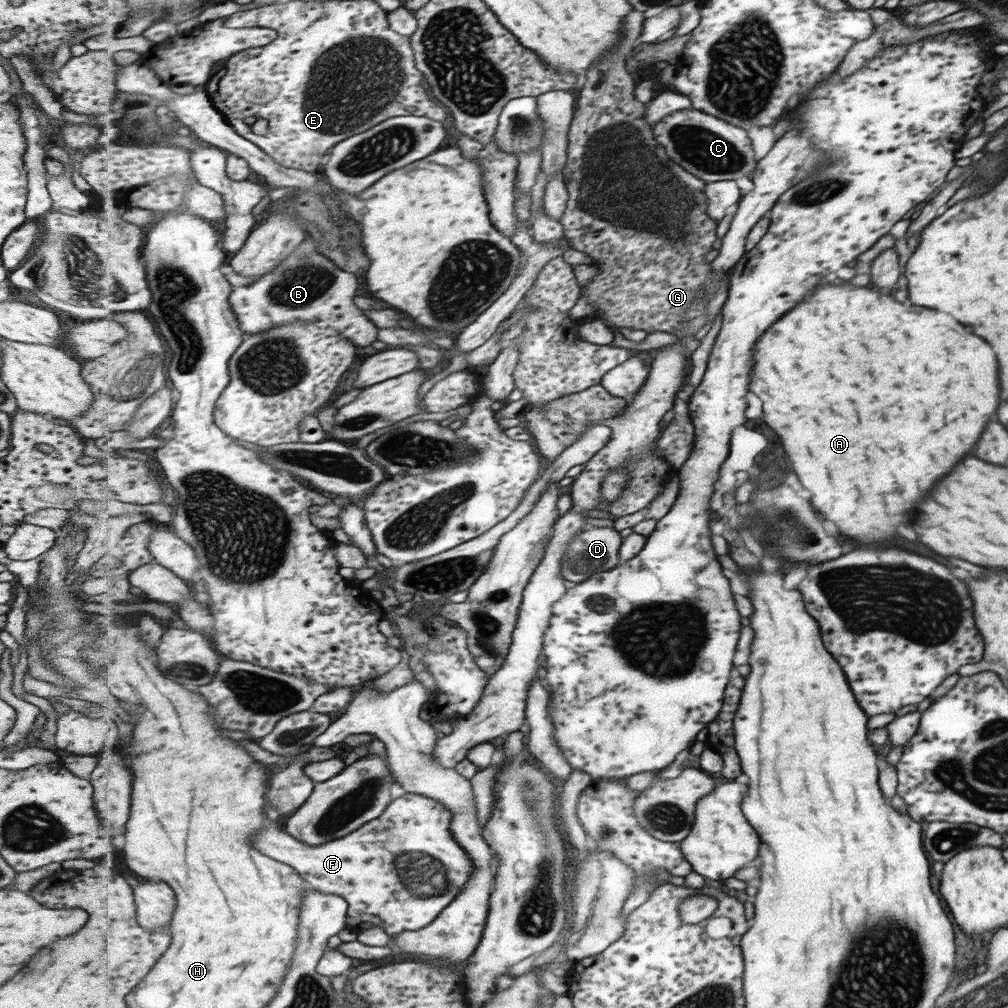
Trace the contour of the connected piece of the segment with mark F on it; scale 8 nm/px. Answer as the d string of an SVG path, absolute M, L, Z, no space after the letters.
M399 792L396 800L379 818L361 825L355 832L340 839L315 846L270 825L254 834L252 841L265 856L296 868L313 889L342 896L350 906L350 926L353 926L353 914L357 916L357 922L369 922L371 918L373 926L377 926L379 918L379 926L391 932L391 936L397 936L407 930L421 930L429 926L459 896L474 871L472 858L451 832L451 821L452 812L442 802L416 792Z

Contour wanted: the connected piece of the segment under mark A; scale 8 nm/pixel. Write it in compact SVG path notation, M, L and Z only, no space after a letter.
M821 284L791 316L783 316L763 340L759 340L759 352L755 352L755 384L750 383L751 394L757 394L765 404L766 423L781 440L781 446L791 462L791 470L797 474L799 484L811 492L811 504L823 514L825 520L833 522L839 534L857 540L861 544L881 544L885 538L899 538L895 526L909 524L905 516L915 512L915 504L927 496L937 480L947 474L965 454L969 454L979 440L985 424L995 414L999 402L997 384L997 360L987 342L963 330L949 314L935 312L919 306L903 306L891 296L851 286L827 286Z

